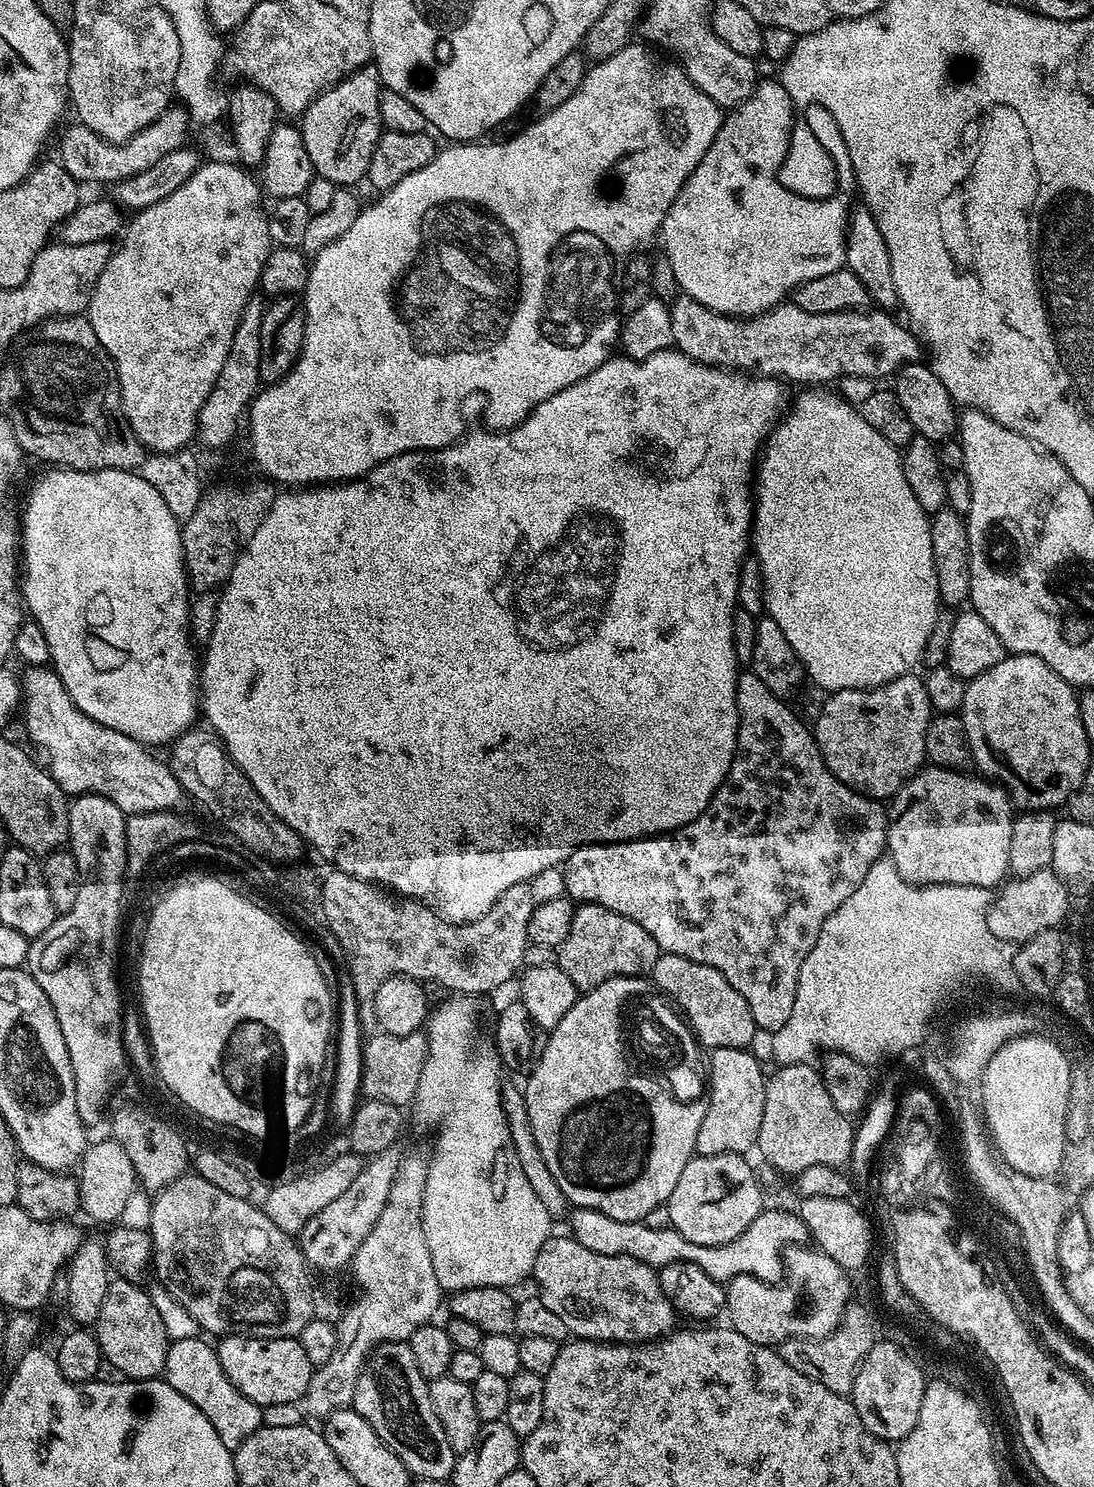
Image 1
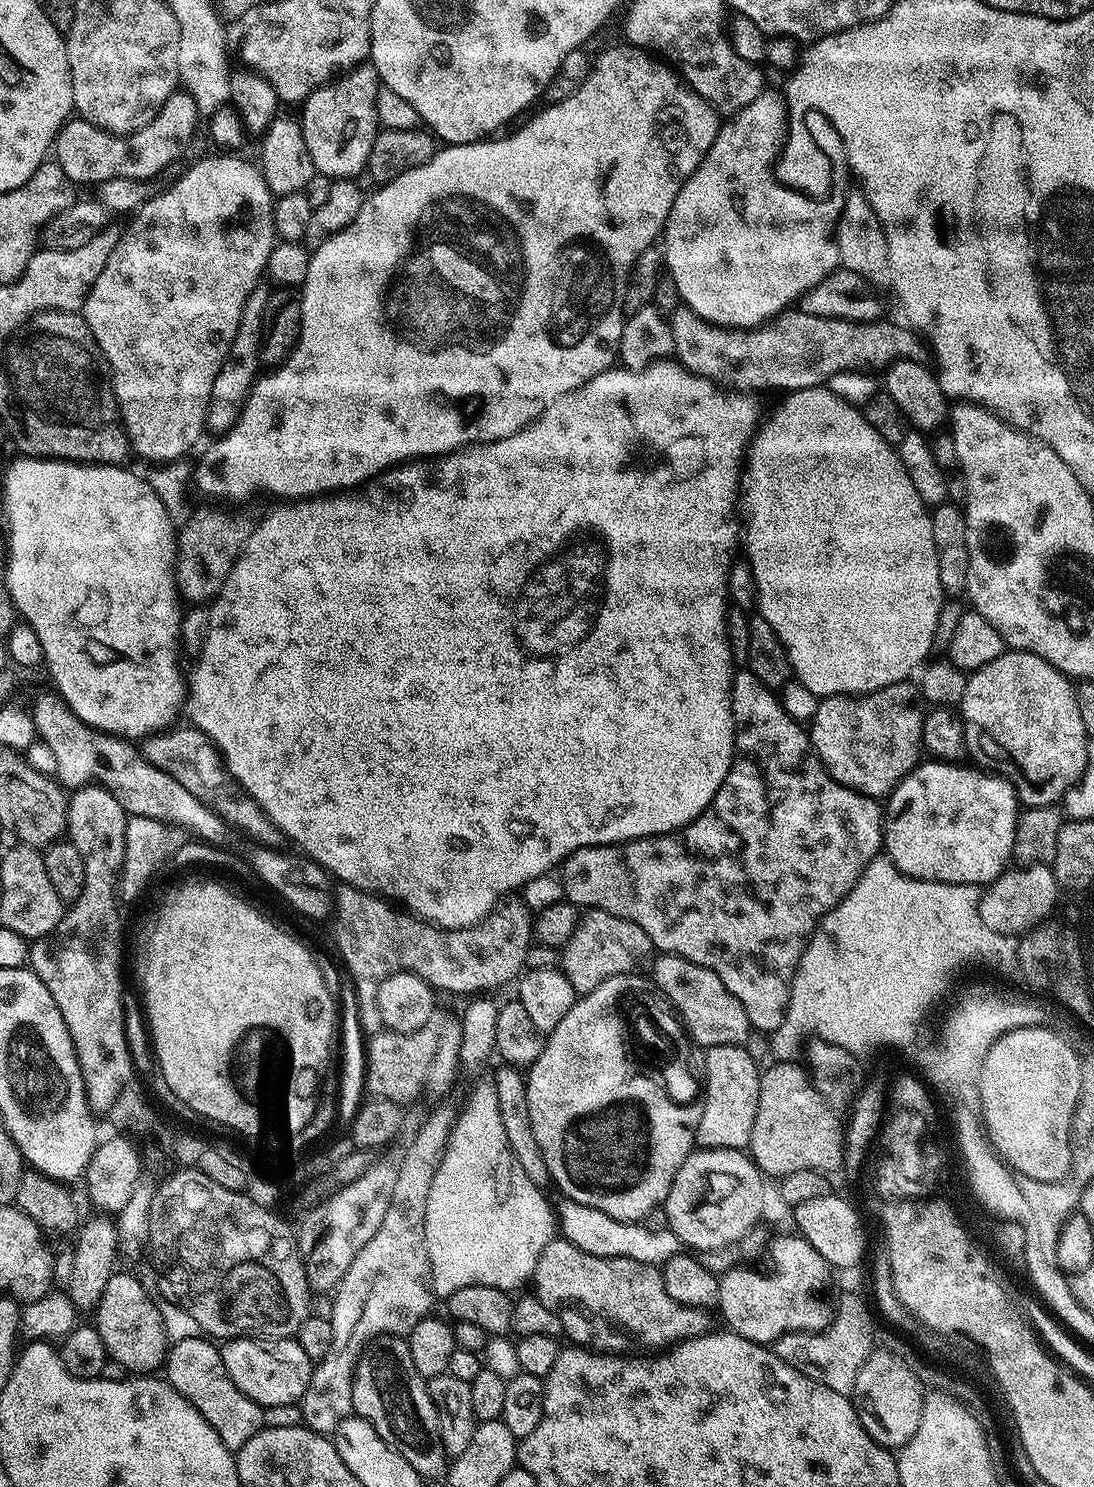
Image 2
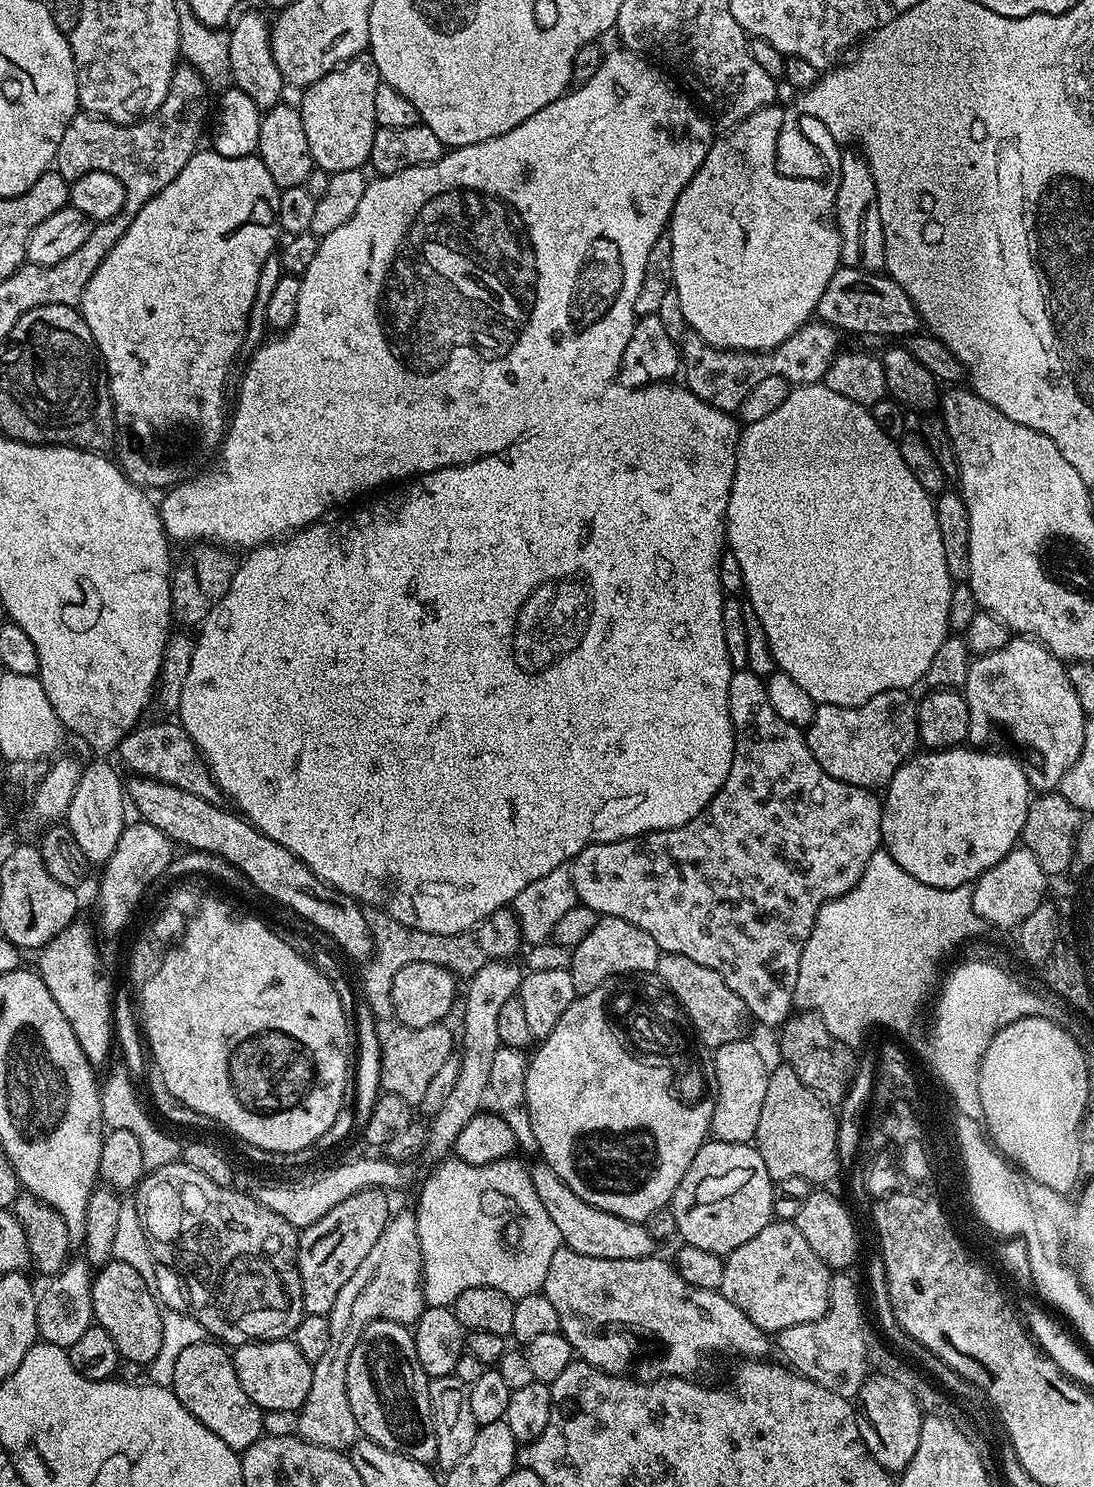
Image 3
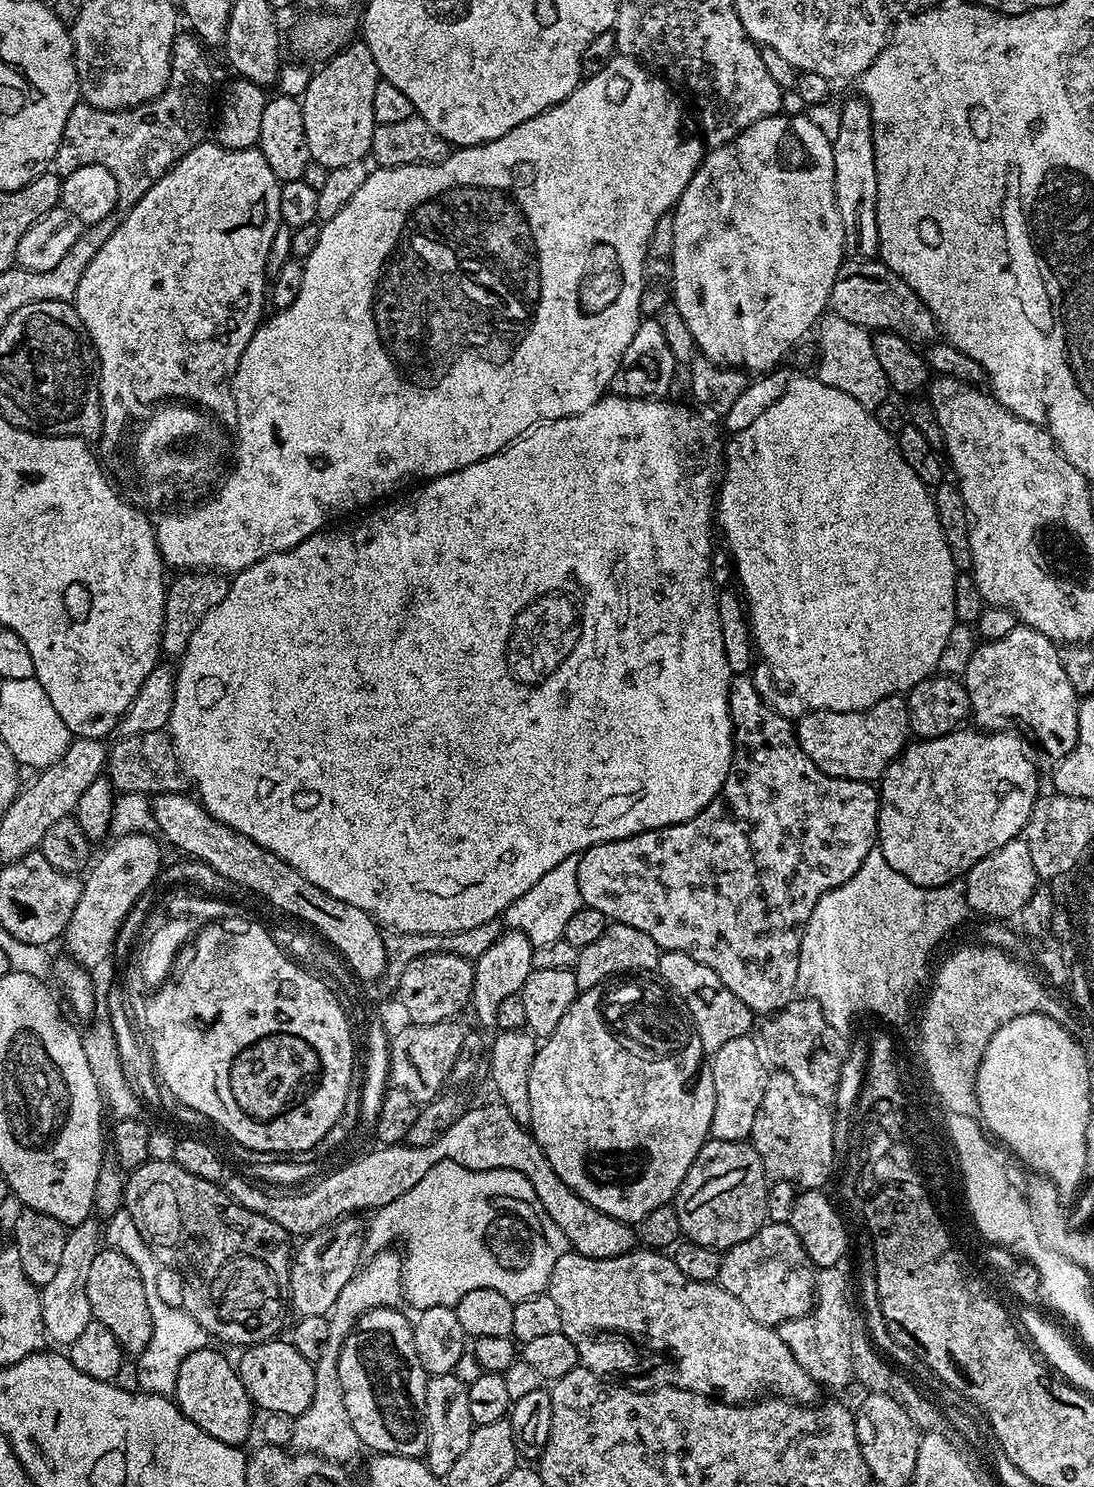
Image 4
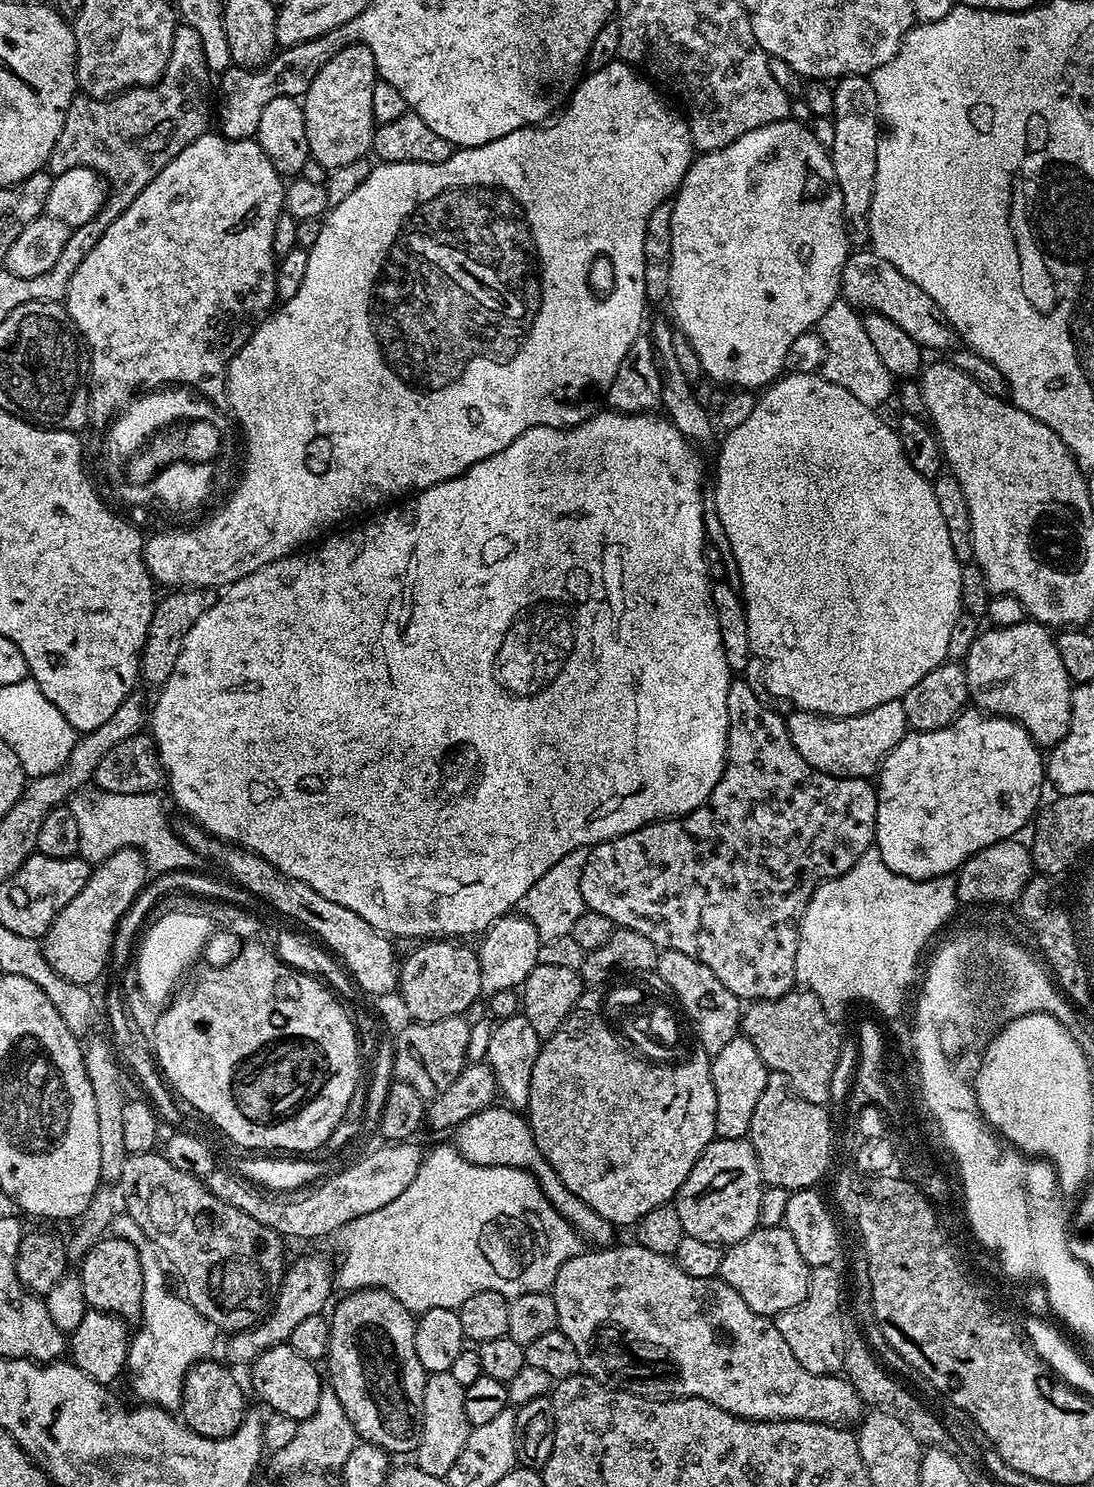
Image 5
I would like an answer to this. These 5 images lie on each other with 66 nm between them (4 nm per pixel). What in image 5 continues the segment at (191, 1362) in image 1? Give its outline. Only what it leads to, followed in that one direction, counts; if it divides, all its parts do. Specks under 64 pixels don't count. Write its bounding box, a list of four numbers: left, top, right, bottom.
[178,1358,246,1440]

